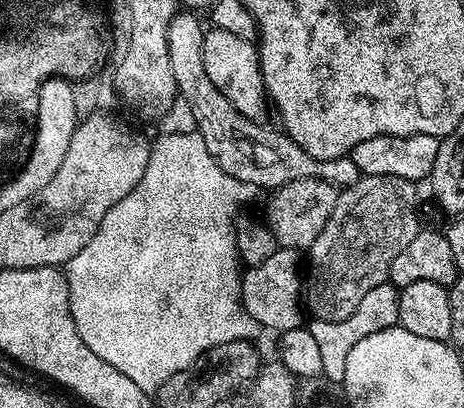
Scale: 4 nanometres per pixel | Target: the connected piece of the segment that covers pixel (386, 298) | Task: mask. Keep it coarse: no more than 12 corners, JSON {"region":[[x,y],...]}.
{"region":[[389,280],[345,320],[309,329],[322,377],[335,384],[356,344],[399,325],[399,292]]}

